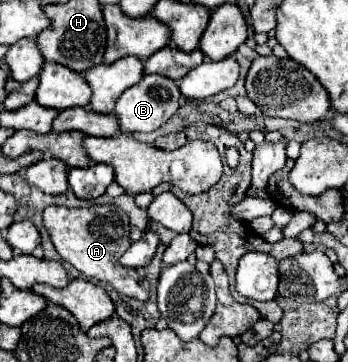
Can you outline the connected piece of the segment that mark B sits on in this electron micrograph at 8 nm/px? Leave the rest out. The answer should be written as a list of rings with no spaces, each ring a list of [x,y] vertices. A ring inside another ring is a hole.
[[[144,74],[144,78],[128,88],[116,102],[114,114],[120,122],[120,132],[132,134],[132,132],[154,132],[158,130],[170,116],[176,114],[180,108],[180,90],[174,80],[160,76],[160,74]]]

